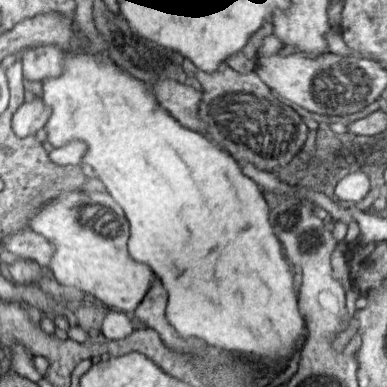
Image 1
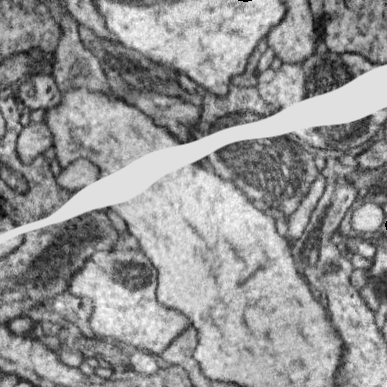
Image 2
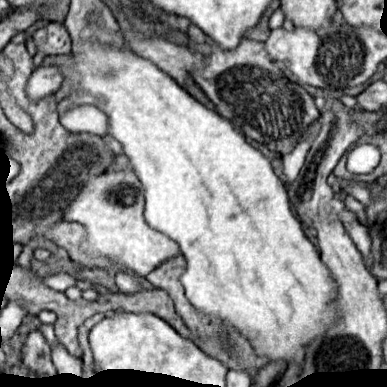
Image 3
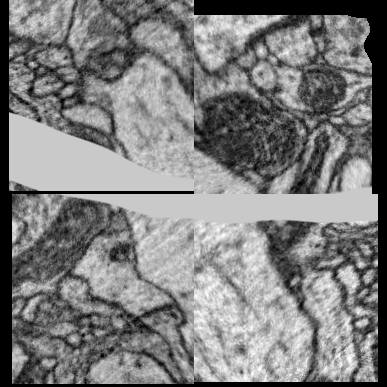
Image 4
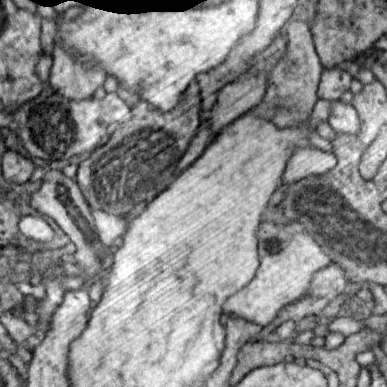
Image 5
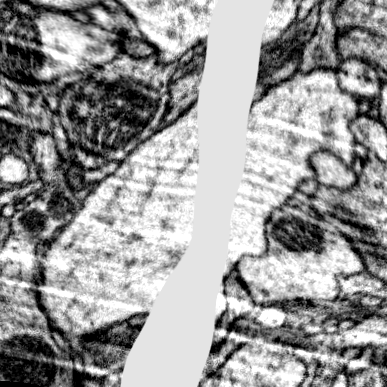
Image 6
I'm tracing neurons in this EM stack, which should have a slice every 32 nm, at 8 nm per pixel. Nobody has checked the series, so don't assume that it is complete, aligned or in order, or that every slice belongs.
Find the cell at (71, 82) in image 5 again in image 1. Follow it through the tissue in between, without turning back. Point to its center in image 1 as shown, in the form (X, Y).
(301, 26)

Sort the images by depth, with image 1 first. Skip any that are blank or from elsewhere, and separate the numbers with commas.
1, 6, 2, 3, 4, 5

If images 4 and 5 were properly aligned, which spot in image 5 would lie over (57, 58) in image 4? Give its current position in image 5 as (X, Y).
(332, 84)

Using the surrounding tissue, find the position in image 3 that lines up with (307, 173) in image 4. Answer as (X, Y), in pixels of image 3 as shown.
(315, 154)

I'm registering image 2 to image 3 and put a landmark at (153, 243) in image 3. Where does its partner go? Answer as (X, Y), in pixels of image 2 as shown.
(166, 322)

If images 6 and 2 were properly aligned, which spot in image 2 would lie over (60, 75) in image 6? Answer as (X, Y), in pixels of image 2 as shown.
(304, 137)

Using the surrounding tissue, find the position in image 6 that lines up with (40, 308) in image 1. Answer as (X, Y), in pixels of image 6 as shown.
(352, 316)

